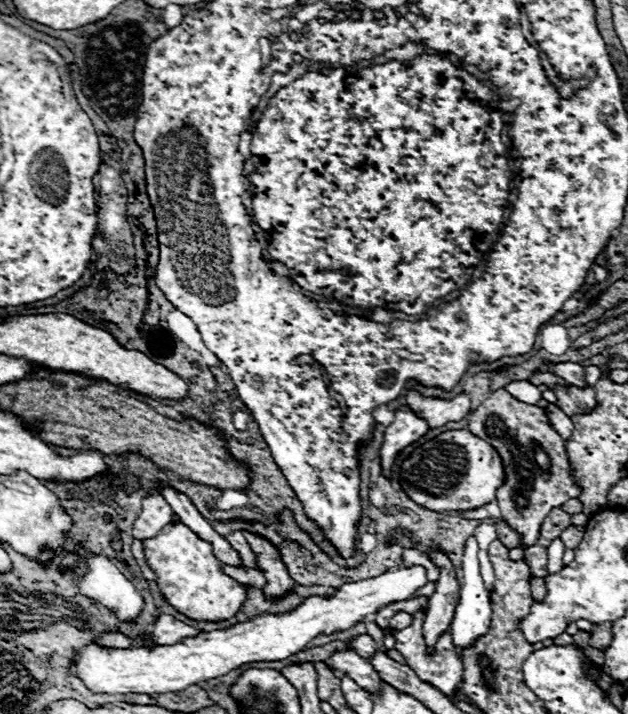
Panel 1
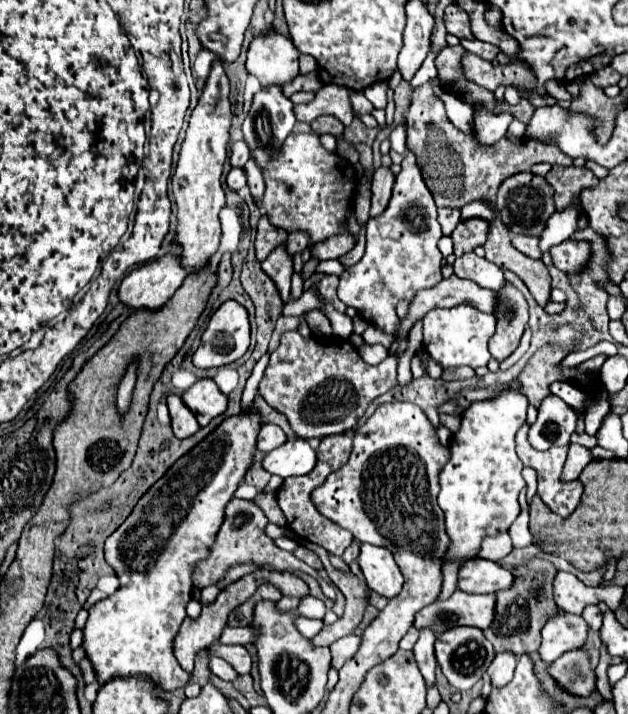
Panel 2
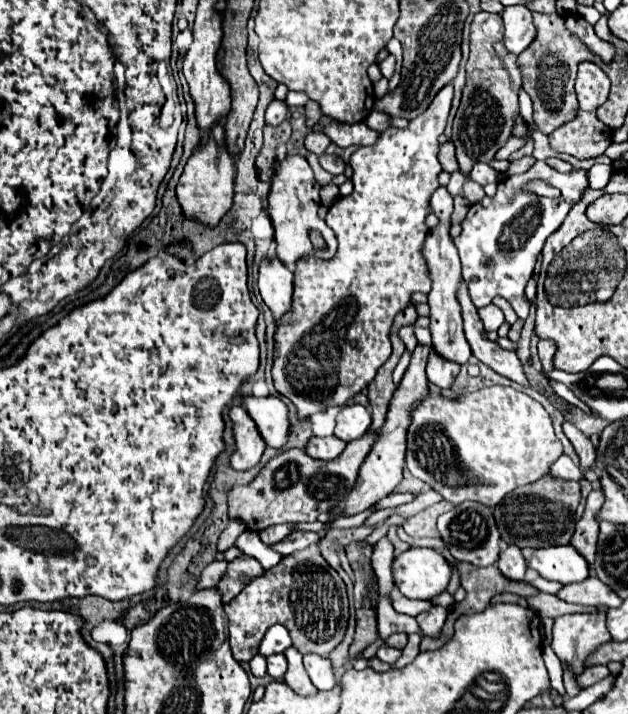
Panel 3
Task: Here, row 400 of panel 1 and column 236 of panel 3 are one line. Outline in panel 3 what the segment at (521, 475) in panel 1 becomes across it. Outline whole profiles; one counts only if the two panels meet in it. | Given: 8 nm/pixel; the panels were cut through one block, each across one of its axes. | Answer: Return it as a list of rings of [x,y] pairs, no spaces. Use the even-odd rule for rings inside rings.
[[[378,432],[362,436],[362,440],[348,442],[342,456],[336,460],[314,460],[304,448],[284,450],[270,458],[268,464],[258,472],[250,484],[236,484],[228,492],[228,516],[230,520],[244,522],[246,530],[260,532],[274,524],[286,522],[314,522],[320,514],[336,506],[350,488],[354,488],[358,478],[358,468],[376,442]]]

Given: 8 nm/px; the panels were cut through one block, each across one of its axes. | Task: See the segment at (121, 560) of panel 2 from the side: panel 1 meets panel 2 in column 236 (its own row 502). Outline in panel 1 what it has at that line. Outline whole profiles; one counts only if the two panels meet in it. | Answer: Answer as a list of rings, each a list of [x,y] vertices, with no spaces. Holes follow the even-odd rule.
[[[446,430],[414,448],[410,456],[402,460],[398,476],[408,498],[432,512],[462,512],[480,508],[496,498],[498,486],[504,482],[498,452],[468,430]]]

